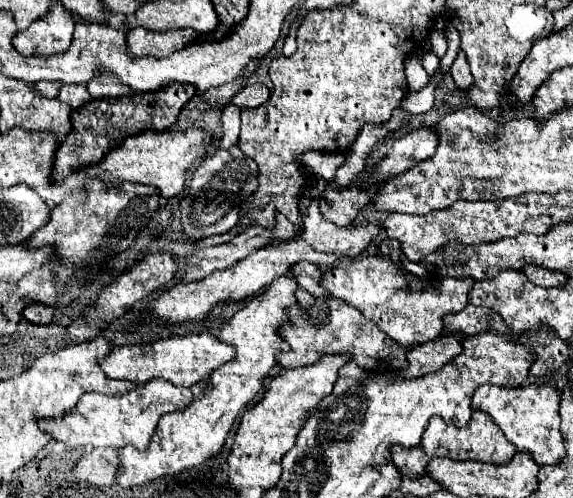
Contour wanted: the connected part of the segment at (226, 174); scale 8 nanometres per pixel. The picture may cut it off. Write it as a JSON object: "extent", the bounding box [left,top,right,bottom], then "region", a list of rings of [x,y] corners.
{"extent":[181,145,259,239],"region":[[[233,145],[231,149],[219,149],[213,157],[201,161],[195,169],[193,179],[183,193],[181,201],[181,227],[191,239],[203,239],[219,233],[227,233],[239,219],[241,205],[253,195],[259,187],[257,183],[259,167],[253,159],[243,159],[243,151]]]}

